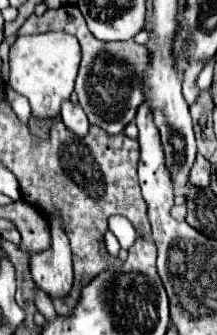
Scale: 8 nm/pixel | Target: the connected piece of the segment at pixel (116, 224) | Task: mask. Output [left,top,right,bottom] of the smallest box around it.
[109,217,137,249]

